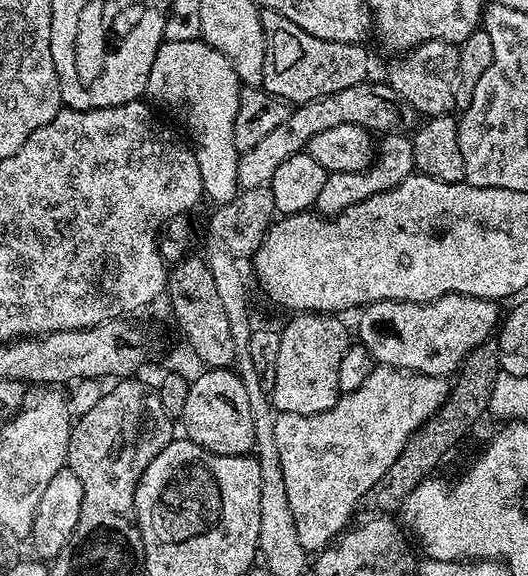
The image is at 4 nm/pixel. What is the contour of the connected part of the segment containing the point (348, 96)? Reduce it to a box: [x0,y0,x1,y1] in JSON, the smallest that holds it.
[237,80,419,190]

